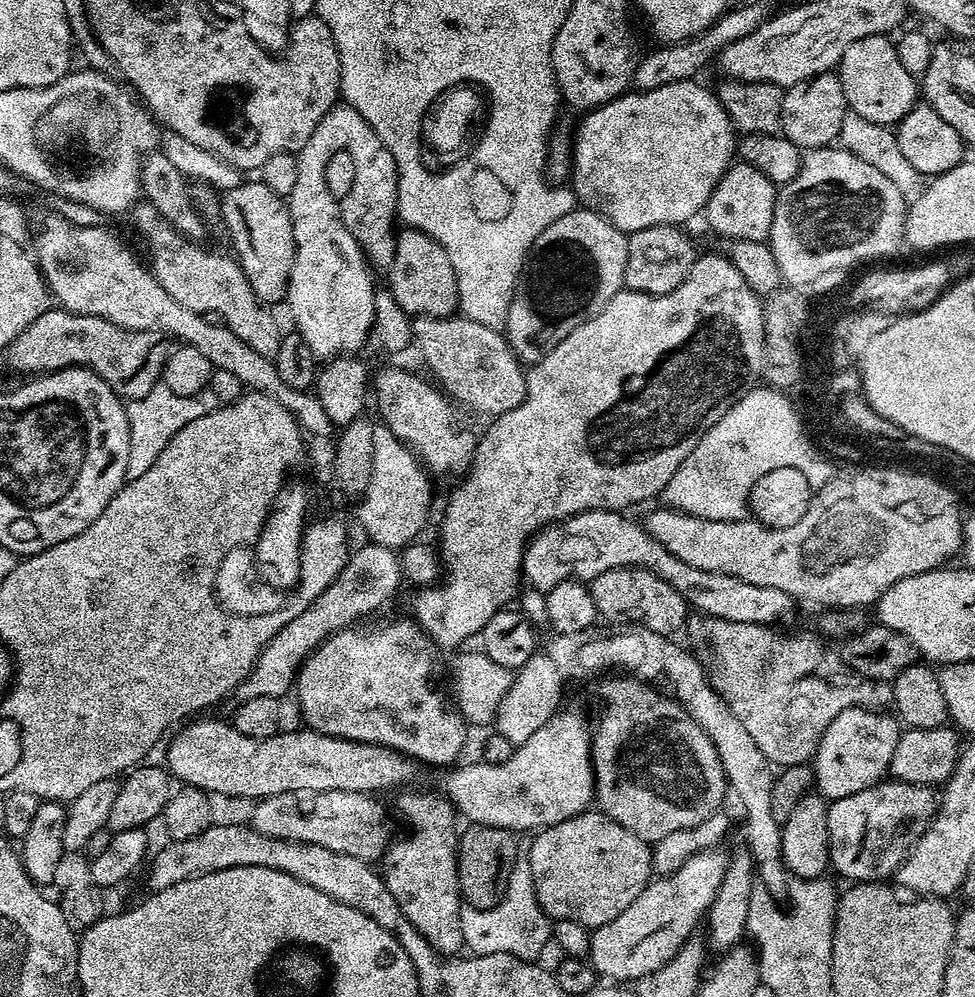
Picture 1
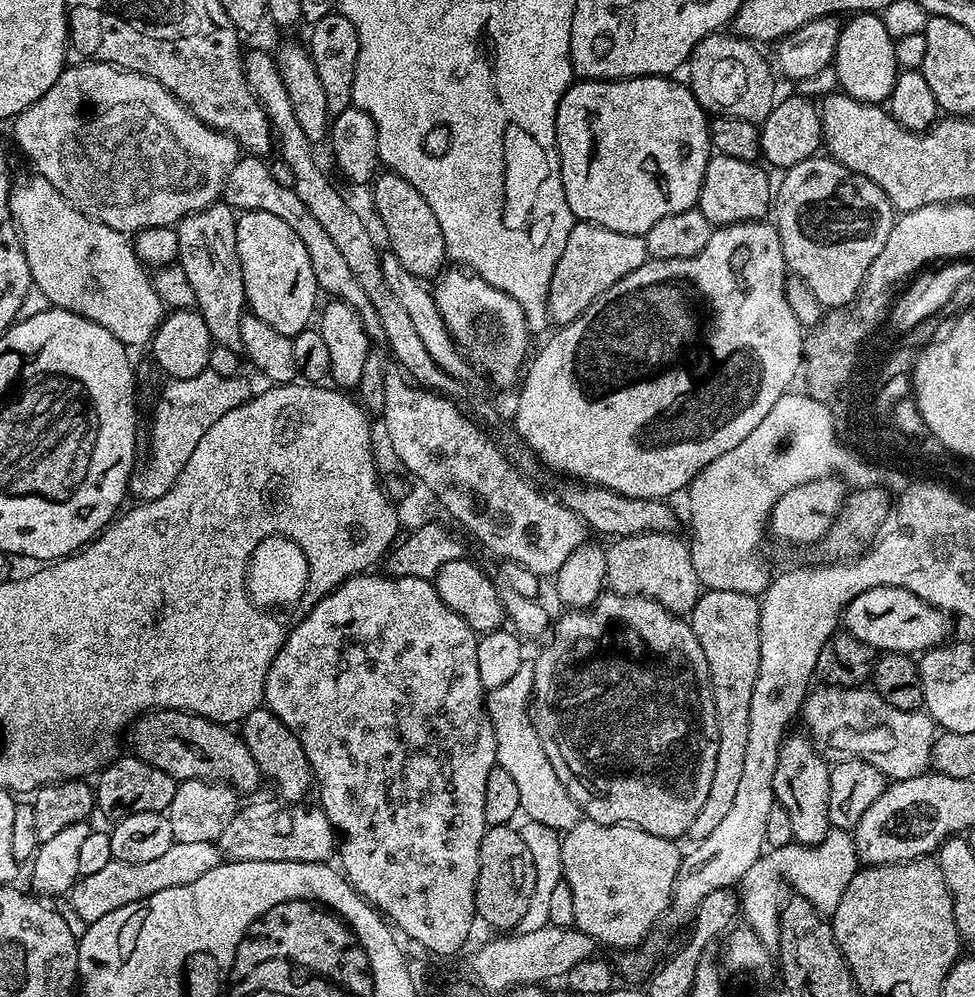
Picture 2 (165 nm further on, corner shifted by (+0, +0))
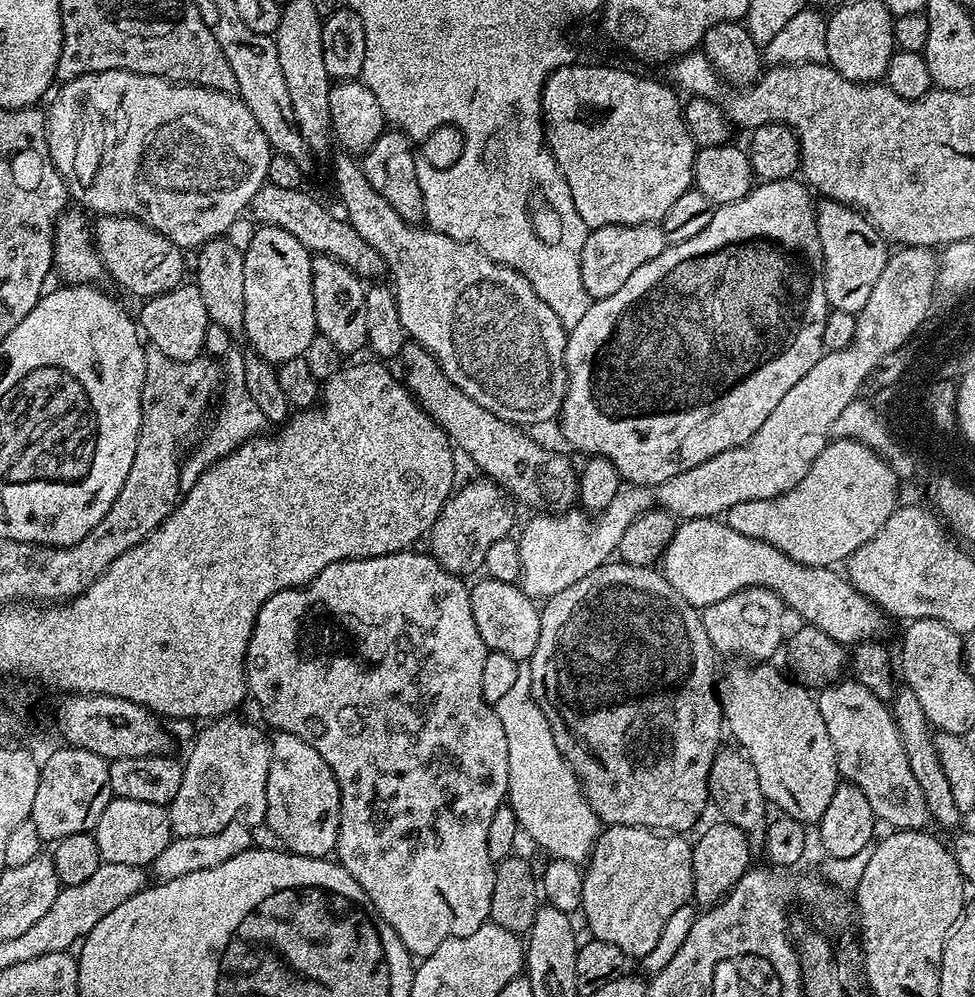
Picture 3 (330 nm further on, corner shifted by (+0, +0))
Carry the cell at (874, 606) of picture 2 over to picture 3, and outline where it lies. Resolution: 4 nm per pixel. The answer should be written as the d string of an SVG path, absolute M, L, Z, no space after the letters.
M723 519L685 520L675 529L672 540L662 552L662 575L668 579L670 586L686 602L690 602L697 610L710 607L714 602L726 598L730 594L740 592L743 588L765 588L775 594L784 603L785 609L797 612L805 625L830 634L839 644L859 646L865 642L875 641L888 628L889 617L883 608L879 608L867 596L863 596L857 588L853 588L843 575L836 573L832 566L819 568L809 564L799 564L786 553L780 552L761 540L746 538L746 534L738 534Z

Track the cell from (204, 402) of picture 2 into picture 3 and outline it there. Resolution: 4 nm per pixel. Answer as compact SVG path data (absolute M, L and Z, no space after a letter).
M236 350L229 352L222 364L222 393L224 392L224 397L220 400L220 413L216 416L216 425L209 430L208 437L200 444L200 449L189 460L187 457L183 461L180 469L180 483L185 489L192 488L209 465L243 444L245 440L252 439L263 429L260 427L265 427L266 421L262 410L258 410L254 398L250 398L249 392L246 391L244 356L238 352Z

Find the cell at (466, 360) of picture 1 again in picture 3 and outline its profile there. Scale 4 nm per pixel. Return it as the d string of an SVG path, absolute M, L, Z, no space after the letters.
M269 182L264 183L254 194L250 205L250 216L257 225L277 224L282 230L294 234L302 246L306 246L309 252L322 256L329 256L338 262L345 264L355 276L359 276L365 282L376 282L385 275L386 267L382 254L370 246L354 230L347 219L335 216L327 212L310 193L304 192L303 187L296 189L279 189Z

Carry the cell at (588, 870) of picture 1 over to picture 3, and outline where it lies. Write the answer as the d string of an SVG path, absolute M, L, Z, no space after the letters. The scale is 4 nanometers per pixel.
M614 824L601 831L583 869L580 903L582 917L595 939L618 946L628 958L641 958L654 949L670 914L692 900L692 844L684 840L687 839L680 834L661 834L634 824Z

